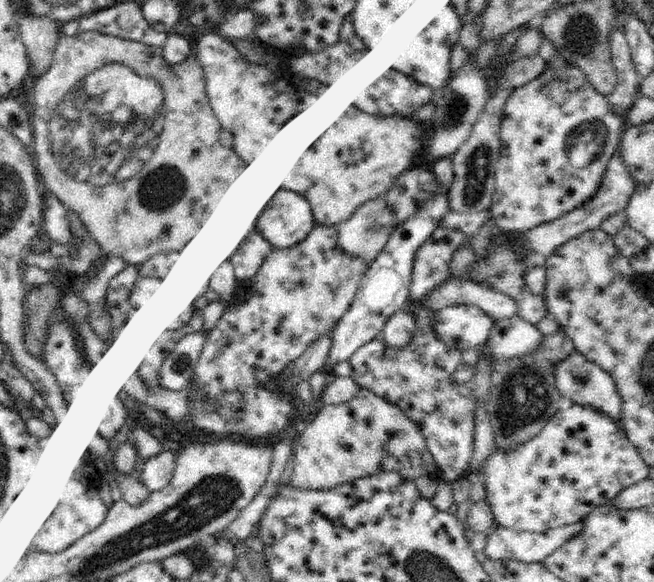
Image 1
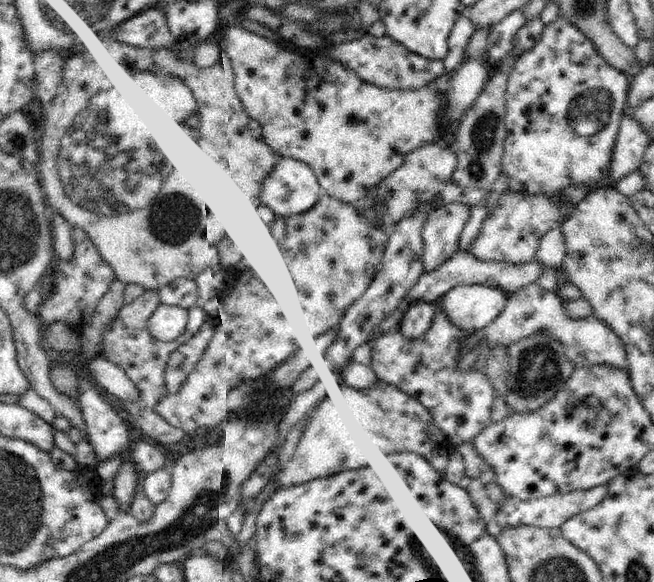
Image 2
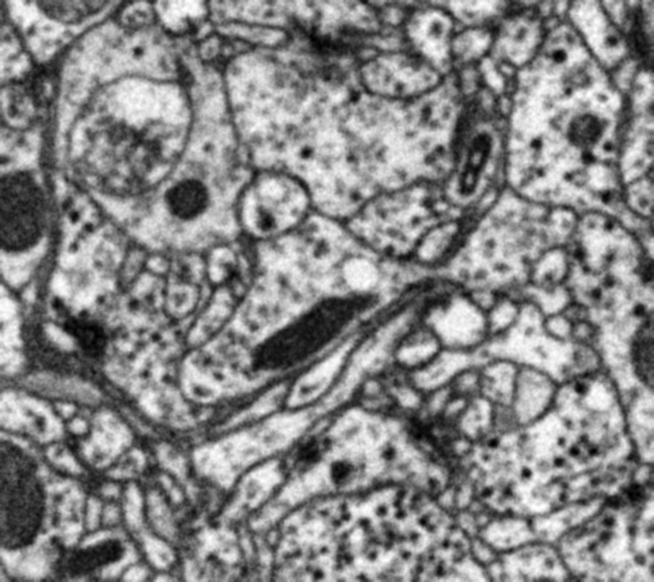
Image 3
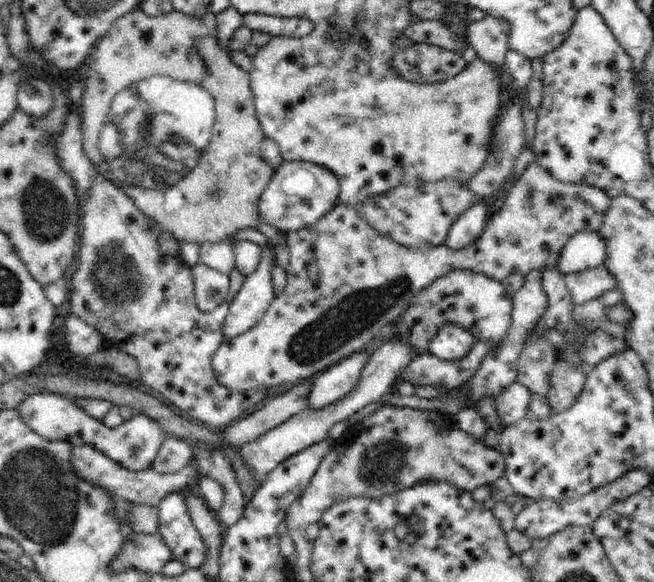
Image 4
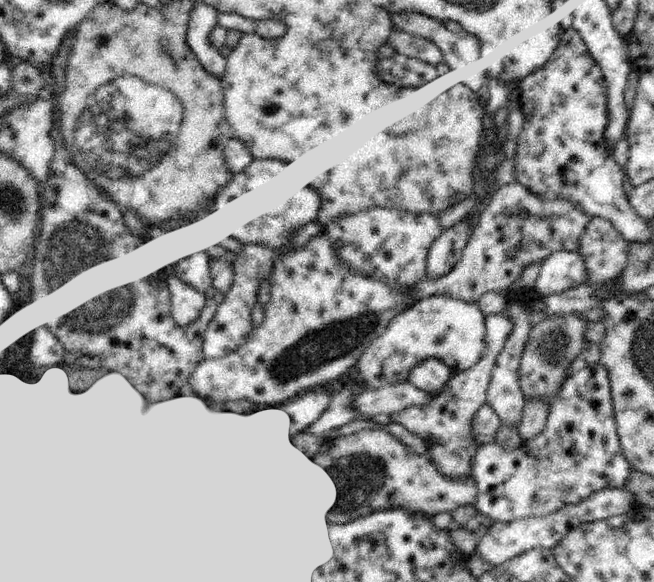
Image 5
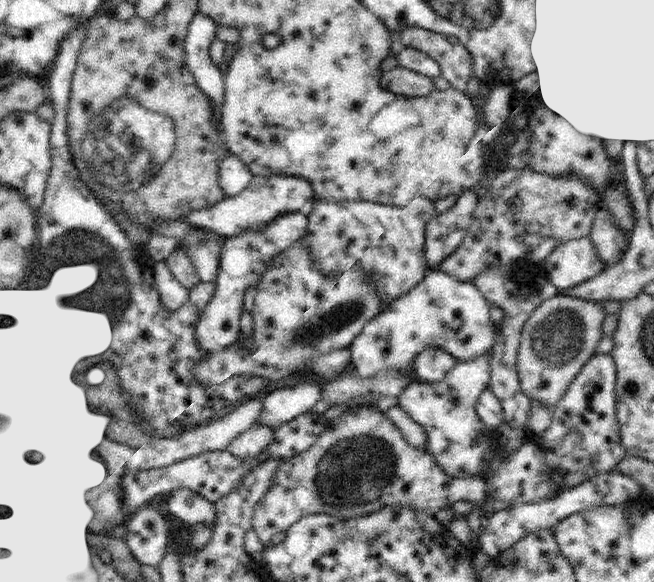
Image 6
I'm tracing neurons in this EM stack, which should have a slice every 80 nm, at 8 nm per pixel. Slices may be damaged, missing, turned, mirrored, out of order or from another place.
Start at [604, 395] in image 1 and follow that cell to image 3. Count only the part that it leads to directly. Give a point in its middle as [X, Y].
[527, 343]

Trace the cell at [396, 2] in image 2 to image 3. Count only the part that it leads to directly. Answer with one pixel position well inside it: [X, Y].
[430, 30]

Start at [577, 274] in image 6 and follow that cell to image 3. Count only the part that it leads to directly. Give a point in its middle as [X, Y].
[552, 269]

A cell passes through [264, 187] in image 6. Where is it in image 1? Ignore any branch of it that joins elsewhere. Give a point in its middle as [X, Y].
[288, 220]

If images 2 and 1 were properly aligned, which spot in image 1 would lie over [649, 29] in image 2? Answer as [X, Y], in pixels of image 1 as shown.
[648, 61]

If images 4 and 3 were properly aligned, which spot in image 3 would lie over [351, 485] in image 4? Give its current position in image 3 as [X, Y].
[314, 495]

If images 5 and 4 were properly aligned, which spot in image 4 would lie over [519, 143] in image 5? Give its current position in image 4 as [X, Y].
[541, 121]

